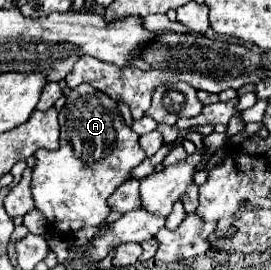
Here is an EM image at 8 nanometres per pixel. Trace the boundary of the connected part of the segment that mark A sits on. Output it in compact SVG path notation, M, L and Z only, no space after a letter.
M87 83L71 91L65 107L59 111L59 125L61 125L61 139L63 139L61 147L57 151L35 153L37 163L33 167L33 181L31 181L35 207L45 215L47 223L57 233L75 233L85 227L103 225L107 215L111 213L107 199L115 193L119 185L131 179L131 171L147 157L145 151L139 147L139 135L125 125L115 101Z

